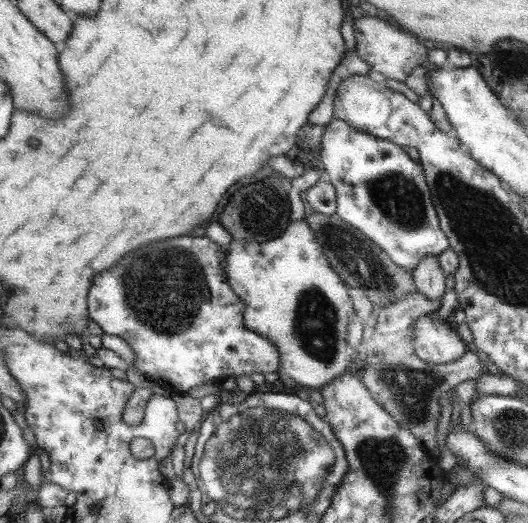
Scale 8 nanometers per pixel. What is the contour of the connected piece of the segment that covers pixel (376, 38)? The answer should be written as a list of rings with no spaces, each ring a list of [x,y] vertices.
[[[359,17],[353,23],[353,29],[355,29],[355,52],[361,61],[367,63],[367,68],[377,78],[404,83],[411,71],[426,61],[430,45],[421,41],[419,37],[391,25],[389,21],[377,17]]]

